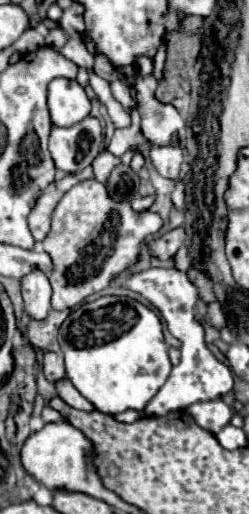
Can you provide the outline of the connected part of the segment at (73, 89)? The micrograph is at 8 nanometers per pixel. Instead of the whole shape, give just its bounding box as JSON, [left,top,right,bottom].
[49,78,91,126]

